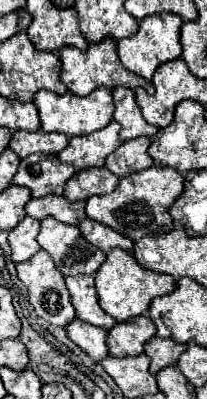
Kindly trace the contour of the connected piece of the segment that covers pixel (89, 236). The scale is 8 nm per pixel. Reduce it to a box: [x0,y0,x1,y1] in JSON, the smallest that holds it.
[80,219,134,253]

